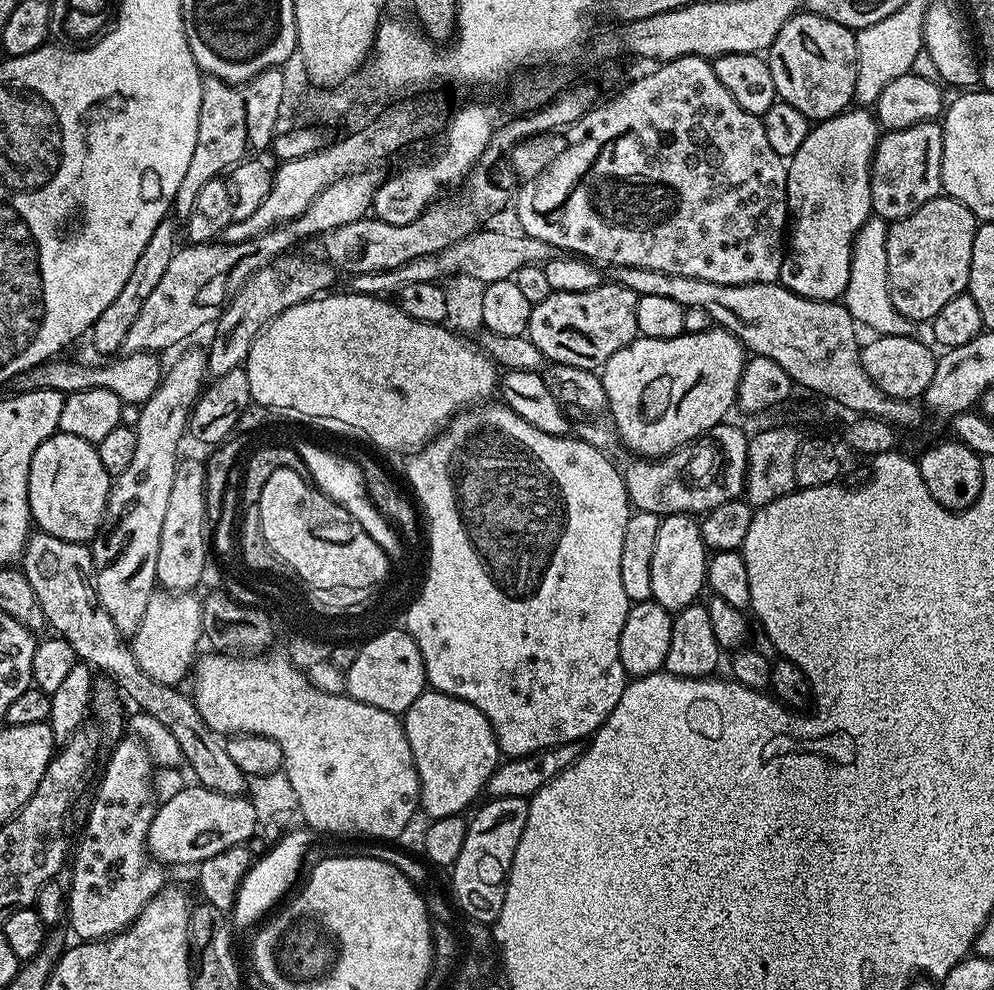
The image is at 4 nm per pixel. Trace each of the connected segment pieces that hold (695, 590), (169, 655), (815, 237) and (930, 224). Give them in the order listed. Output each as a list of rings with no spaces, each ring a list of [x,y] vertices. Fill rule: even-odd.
[[[677,514],[665,516],[658,526],[658,538],[654,542],[654,559],[650,562],[650,590],[652,599],[661,604],[668,613],[675,614],[686,606],[697,603],[701,599],[708,579],[709,549],[704,546],[704,539],[700,533],[700,520],[692,514]]]
[[[157,590],[152,593],[150,602],[146,602],[146,614],[136,632],[131,633],[130,643],[138,666],[154,678],[173,686],[179,685],[184,675],[189,675],[197,659],[196,643],[201,643],[204,634],[202,626],[202,600],[192,592],[165,592]]]
[[[852,106],[838,116],[831,116],[829,120],[819,121],[809,127],[806,142],[802,142],[802,146],[798,146],[798,150],[787,161],[790,231],[786,236],[779,283],[794,294],[811,300],[839,301],[843,297],[850,276],[852,244],[856,241],[858,230],[873,215],[870,198],[872,155],[881,135],[882,129],[875,115],[867,107]]]
[[[947,194],[935,196],[930,202],[918,206],[914,214],[901,220],[889,223],[886,234],[886,274],[888,287],[886,300],[900,316],[908,320],[924,320],[931,322],[950,302],[950,298],[958,298],[968,291],[970,278],[970,254],[974,254],[974,234],[978,227],[976,215],[973,214],[962,202],[953,200]]]

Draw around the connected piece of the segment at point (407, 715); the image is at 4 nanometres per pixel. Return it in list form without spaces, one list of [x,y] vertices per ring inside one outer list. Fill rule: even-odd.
[[[425,690],[402,713],[402,723],[406,742],[410,742],[410,750],[418,770],[422,812],[425,812],[428,818],[437,820],[447,816],[459,816],[465,811],[463,808],[470,807],[469,809],[471,809],[481,799],[481,797],[479,798],[480,792],[482,796],[482,793],[488,787],[488,779],[494,774],[497,765],[502,760],[496,735],[490,726],[490,722],[482,714],[482,710],[478,710],[470,702],[460,700],[456,696],[448,696],[445,692]]]

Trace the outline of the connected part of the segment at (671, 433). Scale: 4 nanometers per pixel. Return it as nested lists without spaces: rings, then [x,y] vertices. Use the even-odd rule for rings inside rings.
[[[713,326],[705,330],[705,332],[685,332],[683,336],[678,338],[670,338],[663,340],[662,338],[639,338],[630,341],[622,350],[618,350],[618,354],[614,354],[604,364],[602,369],[602,379],[604,389],[606,390],[606,398],[608,399],[607,411],[612,412],[612,420],[616,423],[616,432],[620,435],[620,440],[629,448],[629,453],[635,454],[640,458],[659,458],[669,456],[671,452],[676,451],[684,444],[690,443],[691,440],[701,439],[705,434],[711,433],[717,424],[725,423],[728,411],[733,411],[736,402],[736,391],[738,390],[738,378],[744,369],[746,359],[746,349],[738,338],[734,338],[734,334],[730,334],[725,328]]]

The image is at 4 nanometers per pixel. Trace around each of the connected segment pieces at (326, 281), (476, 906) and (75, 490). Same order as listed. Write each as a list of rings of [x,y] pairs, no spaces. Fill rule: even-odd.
[[[285,254],[262,266],[243,284],[234,299],[228,303],[220,319],[214,325],[216,333],[212,336],[212,348],[208,353],[208,376],[215,378],[230,374],[230,370],[241,367],[250,354],[254,338],[282,310],[298,306],[304,300],[313,299],[327,293],[336,280],[337,269],[327,262],[303,260],[300,256]]]
[[[498,797],[481,803],[475,809],[476,817],[468,820],[466,842],[462,842],[462,854],[450,866],[452,892],[460,903],[468,920],[495,925],[502,914],[502,902],[506,898],[508,875],[528,821],[528,800],[522,797]]]
[[[58,430],[46,438],[46,442],[34,450],[34,458],[30,458],[28,501],[35,527],[75,544],[95,540],[104,523],[112,481],[106,466],[102,466],[102,458],[98,458],[95,444]]]

